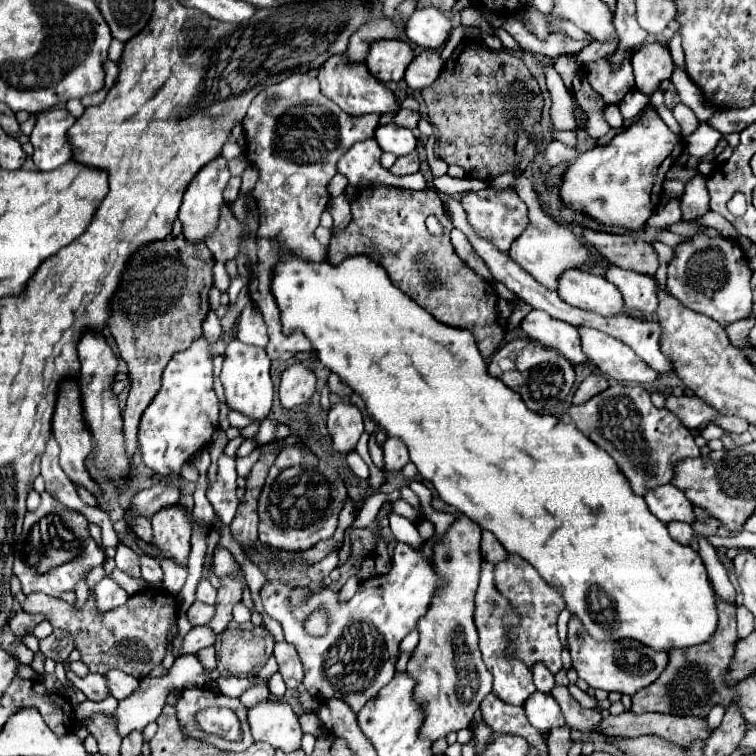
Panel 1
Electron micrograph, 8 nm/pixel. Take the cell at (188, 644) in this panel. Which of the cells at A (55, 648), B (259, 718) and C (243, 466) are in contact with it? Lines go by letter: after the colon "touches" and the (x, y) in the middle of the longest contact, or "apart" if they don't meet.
A: apart
B: apart
C: apart

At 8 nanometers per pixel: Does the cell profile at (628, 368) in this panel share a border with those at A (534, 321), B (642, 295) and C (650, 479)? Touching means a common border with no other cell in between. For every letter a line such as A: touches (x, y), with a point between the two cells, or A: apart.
A: touches (581, 347)
B: apart
C: touches (628, 383)

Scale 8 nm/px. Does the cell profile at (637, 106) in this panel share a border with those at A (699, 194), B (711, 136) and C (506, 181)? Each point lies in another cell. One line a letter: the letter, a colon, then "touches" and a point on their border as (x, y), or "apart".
A: apart
B: apart
C: apart

